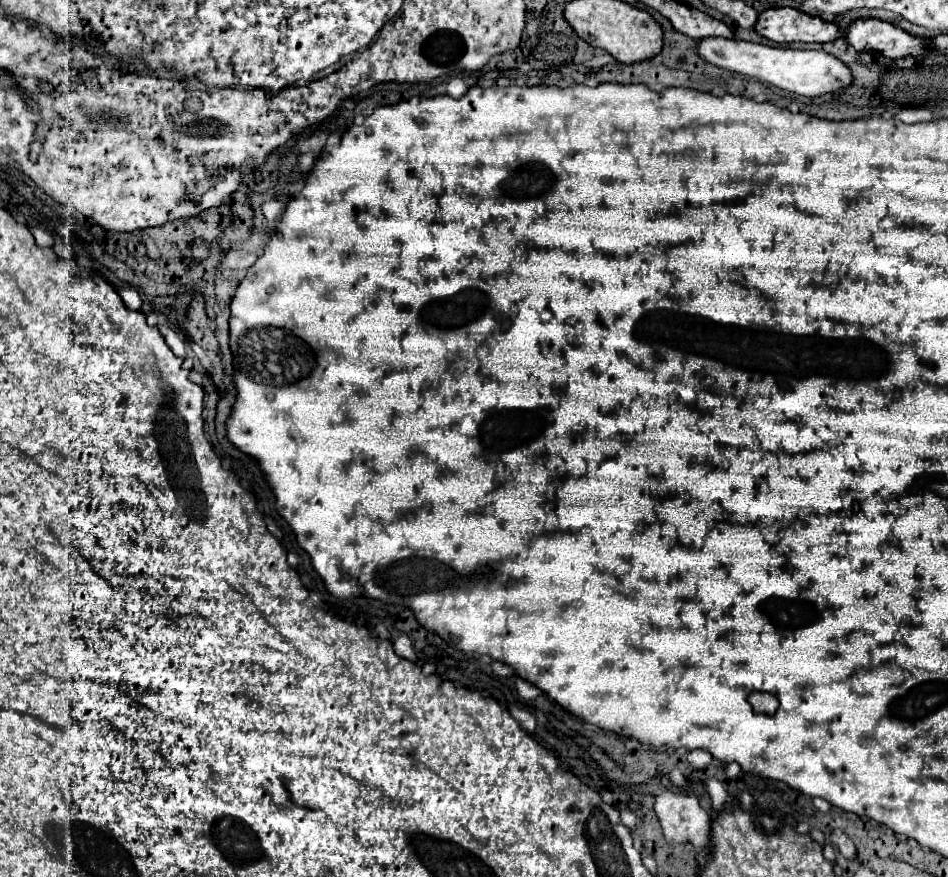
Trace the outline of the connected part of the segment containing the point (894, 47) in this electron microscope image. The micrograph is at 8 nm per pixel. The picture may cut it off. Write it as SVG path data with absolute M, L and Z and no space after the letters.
M873 17L853 21L845 33L845 41L855 51L877 51L889 59L927 53L927 41L911 37L903 29Z

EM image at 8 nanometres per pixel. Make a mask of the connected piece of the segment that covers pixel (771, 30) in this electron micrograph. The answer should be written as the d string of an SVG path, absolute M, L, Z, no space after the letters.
M791 7L763 11L755 23L755 31L775 43L827 43L839 37L835 23Z

